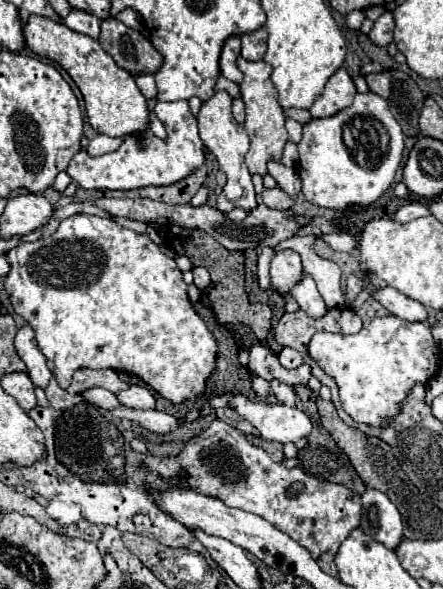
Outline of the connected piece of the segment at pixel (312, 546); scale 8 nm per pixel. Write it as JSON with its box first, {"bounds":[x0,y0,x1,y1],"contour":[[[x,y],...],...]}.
{"bounds":[140,419,362,559],"contour":[[[214,419],[204,433],[190,439],[178,457],[160,459],[148,455],[140,467],[146,467],[162,477],[178,477],[178,471],[186,469],[190,475],[188,485],[198,493],[216,497],[228,507],[260,515],[306,547],[314,559],[318,559],[324,551],[334,555],[350,531],[360,525],[362,517],[360,495],[352,493],[344,485],[318,481],[298,467],[286,469],[282,463],[272,461],[262,447],[248,443],[244,433],[220,419]]]}

